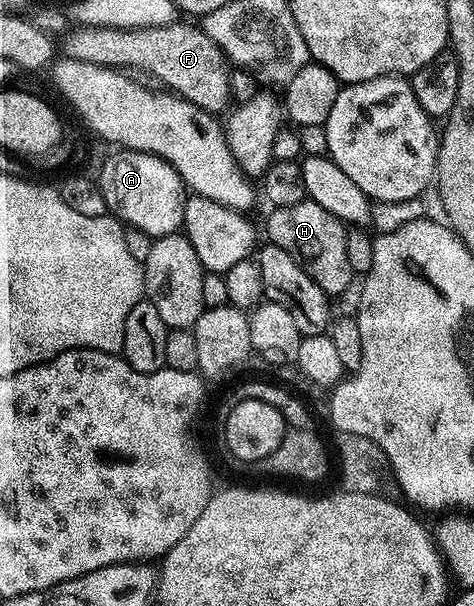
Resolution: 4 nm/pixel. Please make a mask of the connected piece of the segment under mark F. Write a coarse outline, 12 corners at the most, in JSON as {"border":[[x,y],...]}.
{"border":[[199,24],[80,25],[62,53],[145,69],[202,111],[233,100],[230,61]]}

